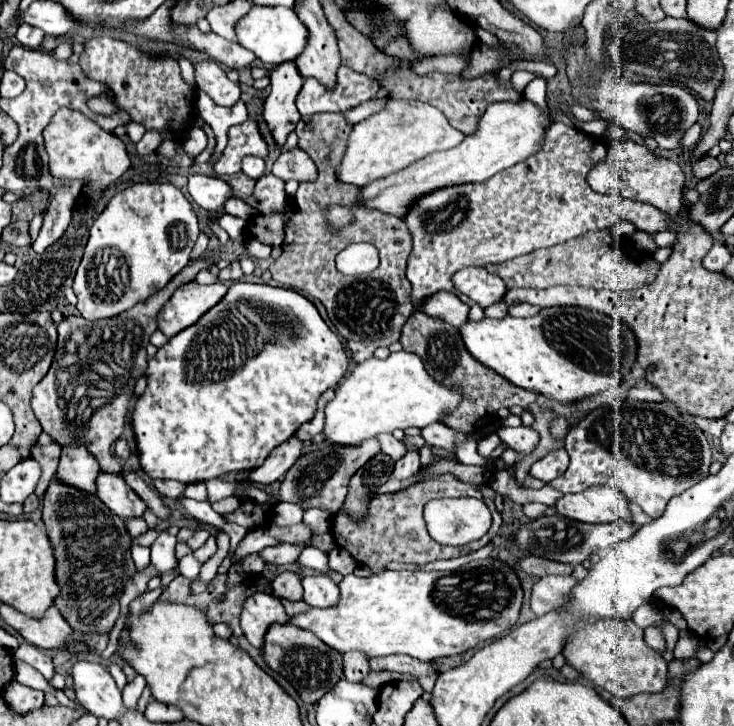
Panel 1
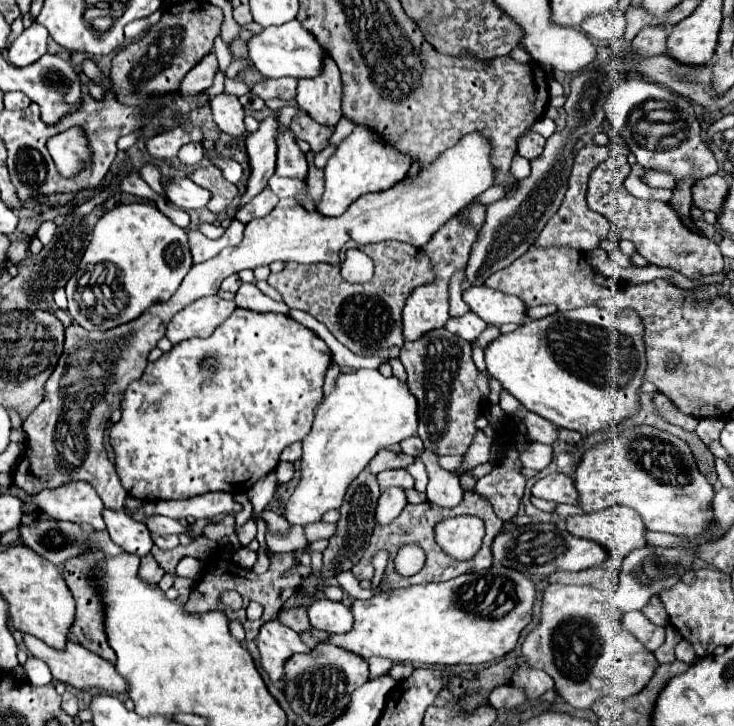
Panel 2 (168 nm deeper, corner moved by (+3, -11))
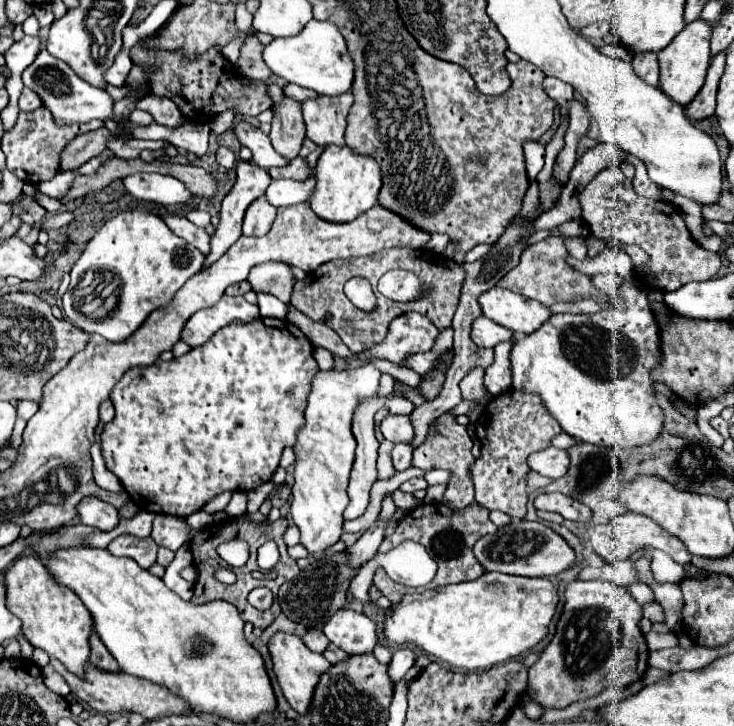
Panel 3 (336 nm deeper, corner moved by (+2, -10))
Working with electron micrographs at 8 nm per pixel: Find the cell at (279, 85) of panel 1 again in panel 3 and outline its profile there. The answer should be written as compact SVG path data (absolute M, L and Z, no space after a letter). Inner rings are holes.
M241 160L237 164L237 182L231 192L225 196L221 212L219 212L219 226L215 236L211 238L211 252L205 258L205 266L221 258L241 236L241 222L247 206L265 194L267 186L273 182L269 172L255 162Z

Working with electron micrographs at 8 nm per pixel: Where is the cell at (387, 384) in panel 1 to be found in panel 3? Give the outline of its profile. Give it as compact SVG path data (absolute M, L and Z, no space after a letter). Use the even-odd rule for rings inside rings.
M373 366L319 372L311 382L311 394L305 408L305 424L295 444L295 484L291 490L291 518L301 530L301 544L309 554L319 554L341 536L343 510L349 504L347 486L355 462L357 440L351 424L359 400L375 398L381 372Z

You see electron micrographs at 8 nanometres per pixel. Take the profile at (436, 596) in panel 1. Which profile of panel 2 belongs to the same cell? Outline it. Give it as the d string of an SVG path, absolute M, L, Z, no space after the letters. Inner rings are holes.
M492 565L490 569L484 569L484 571L478 571L478 573L466 573L466 575L460 575L456 579L450 579L450 581L444 581L444 583L424 583L424 585L412 585L412 587L394 589L394 591L382 591L382 593L374 595L368 601L354 601L354 605L352 605L352 613L354 613L354 619L356 619L354 629L344 633L344 635L330 635L330 643L338 645L338 647L344 647L344 649L348 649L348 651L352 651L352 653L356 653L364 659L378 655L378 657L386 657L394 663L398 661L398 663L416 663L416 665L482 665L482 663L502 659L504 655L514 651L522 629L532 621L534 599L536 599L536 587L534 587L530 577L526 577L526 575L522 575L514 569L502 567L502 565Z

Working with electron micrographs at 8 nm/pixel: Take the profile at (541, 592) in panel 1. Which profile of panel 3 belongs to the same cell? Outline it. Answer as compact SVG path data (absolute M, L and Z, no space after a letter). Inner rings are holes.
M575 580L567 584L565 604L557 622L555 636L543 648L543 652L539 654L539 660L529 668L529 688L533 692L533 698L543 708L565 708L573 702L593 698L601 694L605 688L611 688L611 686L627 688L637 680L641 680L645 670L649 668L647 642L639 630L641 616L643 616L641 606L635 604L635 600L625 590L625 586L617 586L613 582L603 582L603 580L595 580L595 582Z

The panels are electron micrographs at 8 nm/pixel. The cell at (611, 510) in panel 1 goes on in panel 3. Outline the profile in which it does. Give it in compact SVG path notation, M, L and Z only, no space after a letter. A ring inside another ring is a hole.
M627 512L617 516L613 522L605 522L605 524L597 524L597 526L589 526L587 528L587 538L591 548L607 562L619 562L619 560L627 560L631 554L635 554L641 546L653 546L657 550L663 550L665 554L669 554L677 564L685 564L689 562L691 554L685 550L683 542L675 536L671 536L669 532L661 530L661 526L657 526L651 518L637 514L637 512Z

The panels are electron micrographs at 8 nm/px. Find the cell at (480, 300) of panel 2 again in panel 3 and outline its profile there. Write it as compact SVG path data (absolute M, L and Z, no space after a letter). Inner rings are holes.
M497 286L479 296L479 306L487 318L513 330L517 336L537 330L551 316L545 304Z

